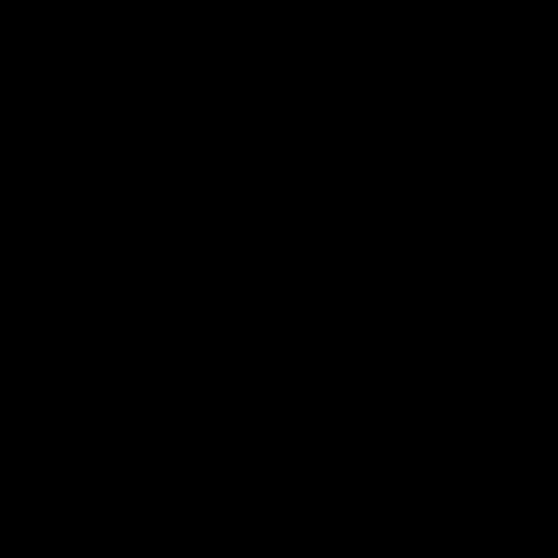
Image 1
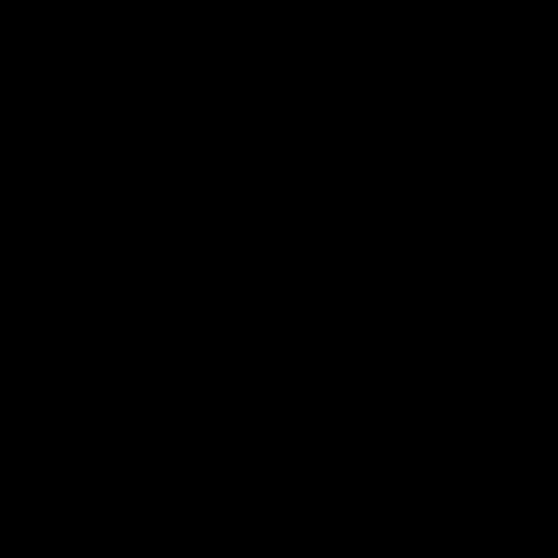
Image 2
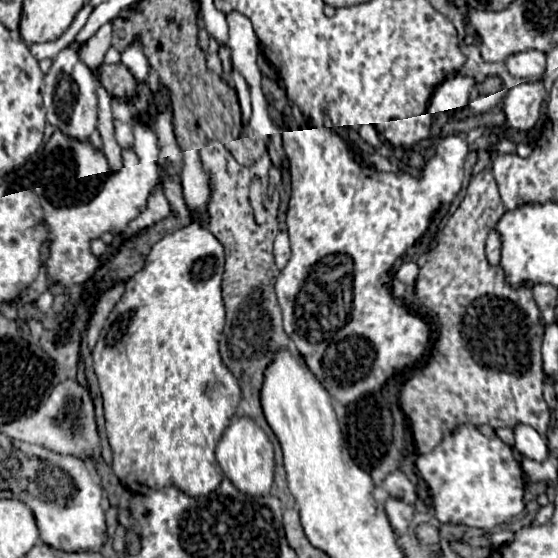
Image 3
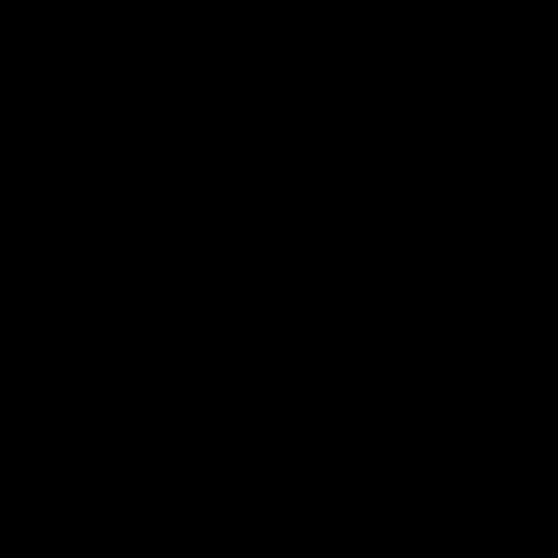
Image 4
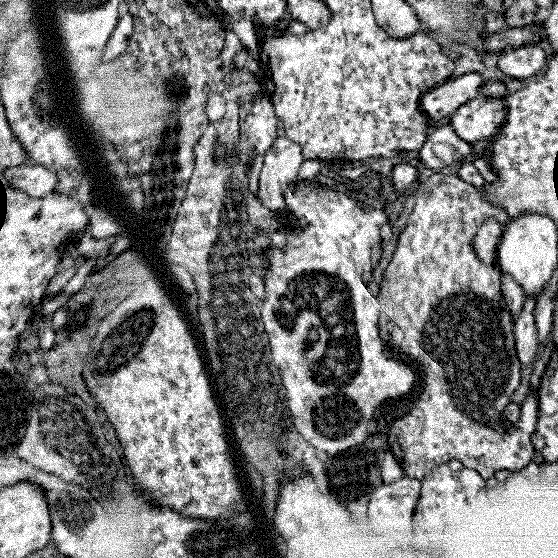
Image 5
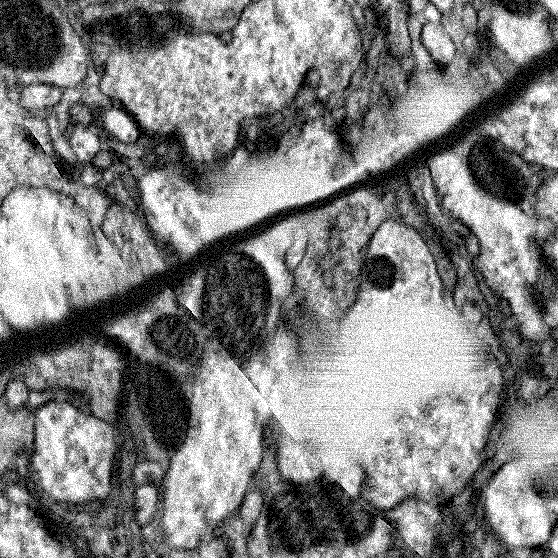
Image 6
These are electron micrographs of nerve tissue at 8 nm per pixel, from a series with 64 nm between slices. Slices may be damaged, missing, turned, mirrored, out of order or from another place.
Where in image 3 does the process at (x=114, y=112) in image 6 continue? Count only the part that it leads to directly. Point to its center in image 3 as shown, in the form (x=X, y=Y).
(x=455, y=93)

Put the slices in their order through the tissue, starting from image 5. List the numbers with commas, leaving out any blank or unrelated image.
5, 3, 6

